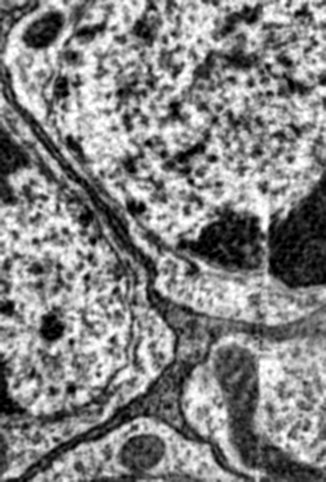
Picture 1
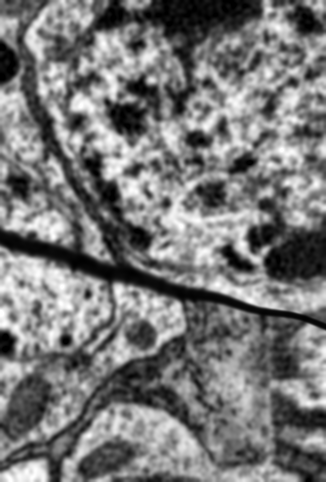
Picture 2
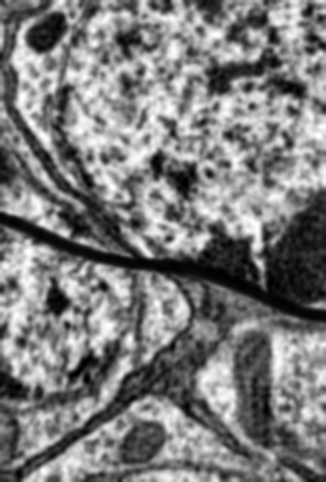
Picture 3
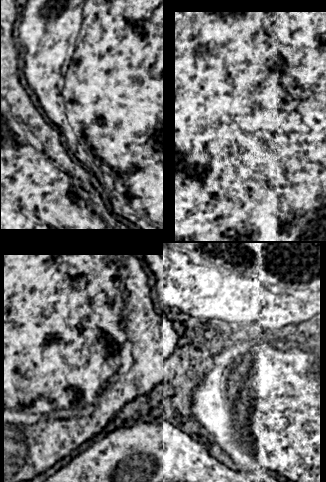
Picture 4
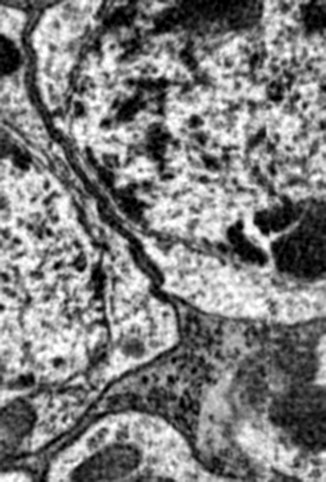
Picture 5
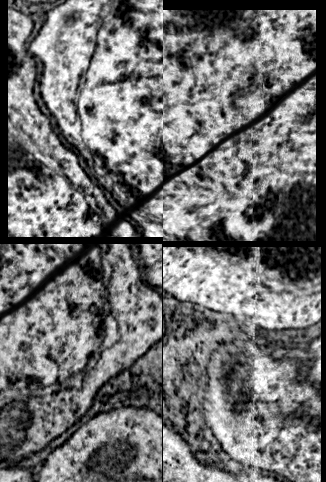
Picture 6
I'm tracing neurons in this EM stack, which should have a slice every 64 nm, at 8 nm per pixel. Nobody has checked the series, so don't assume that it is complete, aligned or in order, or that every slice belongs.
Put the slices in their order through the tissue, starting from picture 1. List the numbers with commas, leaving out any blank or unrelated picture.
1, 3, 4, 6, 5, 2

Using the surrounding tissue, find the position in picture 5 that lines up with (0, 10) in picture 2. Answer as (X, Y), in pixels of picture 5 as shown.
(8, 9)

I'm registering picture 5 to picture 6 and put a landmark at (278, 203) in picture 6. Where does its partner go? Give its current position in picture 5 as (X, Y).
(295, 215)

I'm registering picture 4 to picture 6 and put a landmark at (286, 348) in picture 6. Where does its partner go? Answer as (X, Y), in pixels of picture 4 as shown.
(287, 345)

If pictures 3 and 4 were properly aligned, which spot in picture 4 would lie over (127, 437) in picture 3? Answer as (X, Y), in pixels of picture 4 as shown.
(122, 459)

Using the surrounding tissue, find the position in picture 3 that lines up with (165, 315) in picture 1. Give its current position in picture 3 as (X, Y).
(179, 282)

